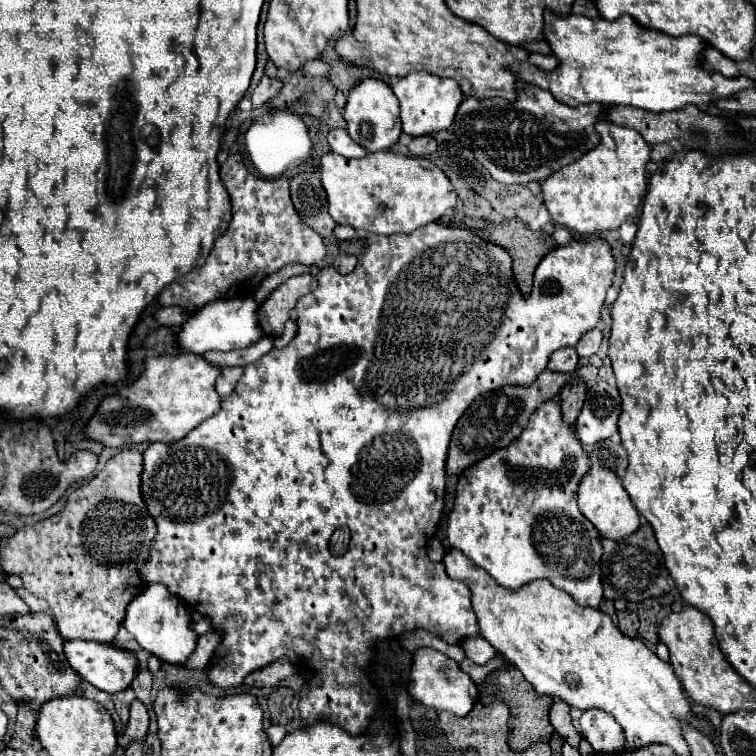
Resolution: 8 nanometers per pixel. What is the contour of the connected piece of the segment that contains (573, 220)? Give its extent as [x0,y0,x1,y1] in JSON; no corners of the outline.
[540,120,650,234]

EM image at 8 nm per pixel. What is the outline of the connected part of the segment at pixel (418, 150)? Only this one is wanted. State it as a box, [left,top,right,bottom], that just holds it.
[408,136,436,156]

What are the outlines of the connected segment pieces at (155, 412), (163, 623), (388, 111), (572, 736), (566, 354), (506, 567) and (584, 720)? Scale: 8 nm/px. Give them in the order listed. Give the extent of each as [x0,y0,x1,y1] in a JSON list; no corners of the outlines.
[[84,354,220,448],[122,584,196,666],[344,78,402,152],[550,700,580,746],[548,348,578,372],[446,402,602,608],[578,710,622,752]]

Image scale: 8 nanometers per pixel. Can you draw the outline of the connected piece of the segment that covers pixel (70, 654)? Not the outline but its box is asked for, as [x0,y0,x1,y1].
[64,642,138,694]

